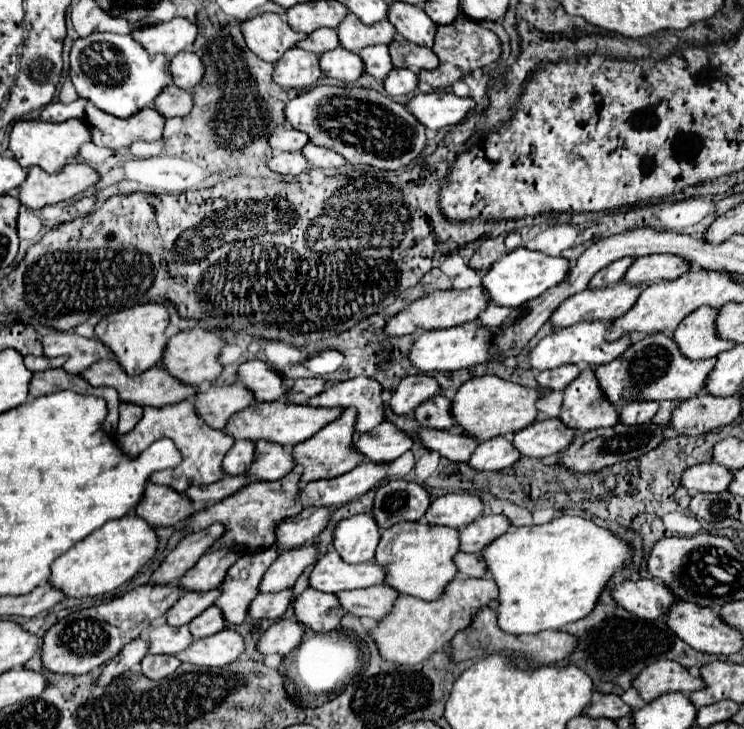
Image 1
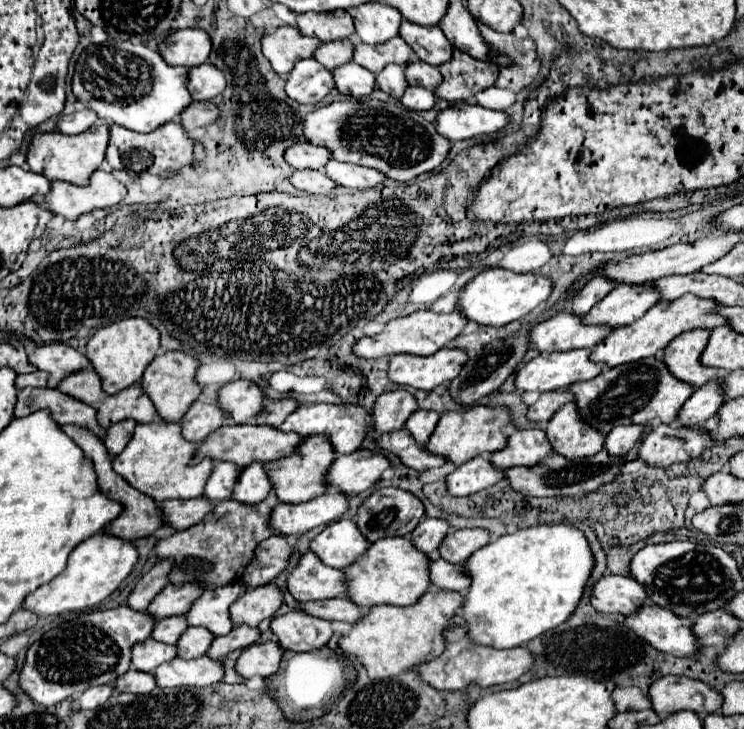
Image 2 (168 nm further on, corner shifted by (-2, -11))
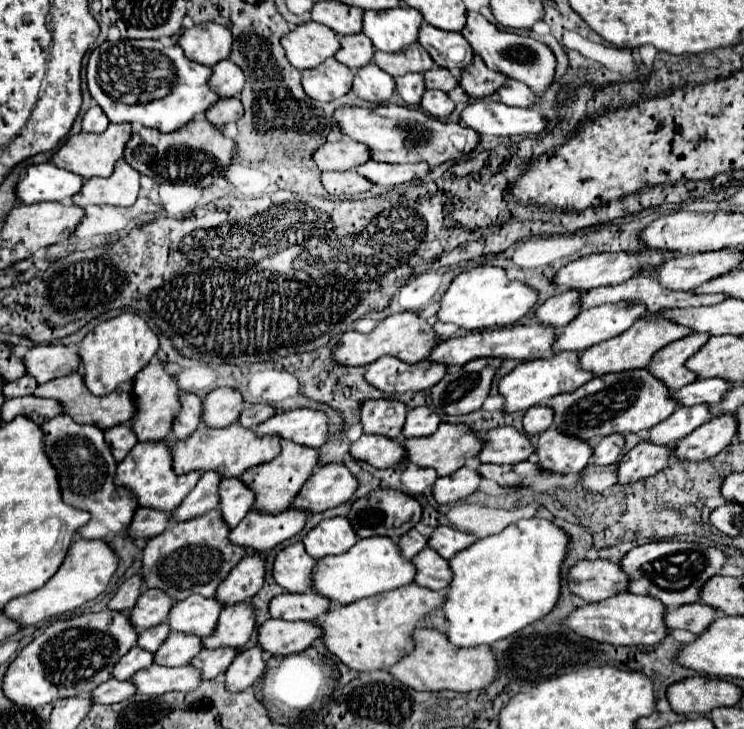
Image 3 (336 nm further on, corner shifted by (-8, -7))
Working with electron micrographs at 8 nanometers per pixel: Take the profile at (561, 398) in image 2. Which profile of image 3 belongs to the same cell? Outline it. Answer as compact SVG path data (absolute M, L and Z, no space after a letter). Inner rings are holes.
M544 405L530 407L524 413L524 431L530 437L536 437L536 435L544 433L550 425L552 425L552 411L548 411L548 407L544 407Z

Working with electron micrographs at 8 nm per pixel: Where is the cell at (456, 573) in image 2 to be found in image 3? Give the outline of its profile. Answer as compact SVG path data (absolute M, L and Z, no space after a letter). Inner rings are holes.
M426 547L416 557L412 557L412 563L416 567L414 583L418 583L420 587L428 587L438 593L448 587L448 579L452 579L452 573L448 571L448 561L436 555L436 551Z

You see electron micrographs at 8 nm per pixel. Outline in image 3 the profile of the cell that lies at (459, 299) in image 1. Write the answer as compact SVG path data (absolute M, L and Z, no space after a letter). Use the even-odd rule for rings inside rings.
M398 313L392 317L386 317L384 321L380 321L370 333L358 333L358 331L346 331L340 339L340 343L334 347L332 359L338 365L344 367L360 367L360 365L368 365L372 361L376 361L382 355L392 355L398 357L404 363L418 363L422 359L426 359L428 351L438 343L438 337L434 335L432 327L420 319L416 313Z

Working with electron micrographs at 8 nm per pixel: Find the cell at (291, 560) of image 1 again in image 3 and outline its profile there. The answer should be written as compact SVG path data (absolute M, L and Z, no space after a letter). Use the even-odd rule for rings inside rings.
M248 603L228 605L220 611L216 629L202 639L204 649L234 647L242 649L250 635L254 633L254 613Z

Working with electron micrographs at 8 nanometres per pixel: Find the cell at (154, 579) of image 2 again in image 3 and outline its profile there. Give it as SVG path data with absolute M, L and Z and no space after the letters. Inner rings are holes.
M132 575L130 579L126 579L120 585L120 589L116 591L116 595L110 599L108 609L112 609L112 611L128 611L128 609L132 609L132 605L136 603L136 599L140 595L142 585L144 585L144 581L140 579L140 575Z

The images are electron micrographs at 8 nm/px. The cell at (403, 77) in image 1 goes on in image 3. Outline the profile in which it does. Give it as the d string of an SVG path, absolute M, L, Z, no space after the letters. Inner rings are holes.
M428 91L424 93L422 105L420 105L426 113L430 113L432 117L448 117L454 111L454 103L450 101L450 97L442 91Z

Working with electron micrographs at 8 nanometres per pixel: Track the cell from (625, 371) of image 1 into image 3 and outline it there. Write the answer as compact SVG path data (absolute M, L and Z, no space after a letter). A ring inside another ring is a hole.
M636 369L594 377L584 387L578 387L568 395L548 399L546 407L554 411L554 429L570 437L596 441L612 433L640 433L642 429L652 429L660 421L668 419L678 409L668 395L670 391L664 383L652 377L648 369Z

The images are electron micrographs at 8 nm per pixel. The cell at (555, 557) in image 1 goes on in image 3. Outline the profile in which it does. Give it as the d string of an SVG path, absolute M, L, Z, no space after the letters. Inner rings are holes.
M520 519L518 523L508 525L496 535L488 535L478 539L470 547L458 551L450 561L452 583L444 595L444 603L440 611L444 613L448 629L444 631L448 641L456 647L474 647L474 645L490 645L498 639L504 639L528 623L534 623L558 601L560 595L560 565L568 551L568 535L546 519Z

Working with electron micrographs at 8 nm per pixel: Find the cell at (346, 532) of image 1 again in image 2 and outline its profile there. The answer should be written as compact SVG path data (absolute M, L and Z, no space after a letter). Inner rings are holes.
M350 519L330 523L312 543L312 551L332 569L348 569L370 547L368 539L358 531L358 525Z

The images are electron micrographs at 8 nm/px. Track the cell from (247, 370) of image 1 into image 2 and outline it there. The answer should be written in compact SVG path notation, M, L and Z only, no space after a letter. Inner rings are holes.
M248 379L232 381L218 393L218 405L232 415L234 423L252 423L254 417L264 409L264 401L264 391Z

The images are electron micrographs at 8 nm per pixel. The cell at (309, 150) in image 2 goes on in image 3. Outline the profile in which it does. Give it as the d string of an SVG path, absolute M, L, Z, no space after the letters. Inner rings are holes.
M342 139L338 143L326 143L314 153L314 161L322 171L352 171L364 165L368 159L370 159L370 149L364 143L358 143L352 139Z

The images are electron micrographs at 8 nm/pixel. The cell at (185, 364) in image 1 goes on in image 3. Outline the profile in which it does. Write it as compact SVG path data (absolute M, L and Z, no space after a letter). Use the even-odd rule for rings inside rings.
M146 365L136 377L134 377L134 399L136 399L136 413L132 417L132 431L136 433L138 441L164 441L172 433L172 419L174 413L180 409L178 401L180 389L176 385L176 379L170 377L164 371L164 365Z

